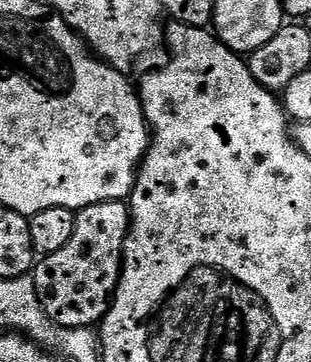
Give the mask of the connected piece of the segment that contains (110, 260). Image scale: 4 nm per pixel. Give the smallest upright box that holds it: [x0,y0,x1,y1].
[31,202,129,328]

